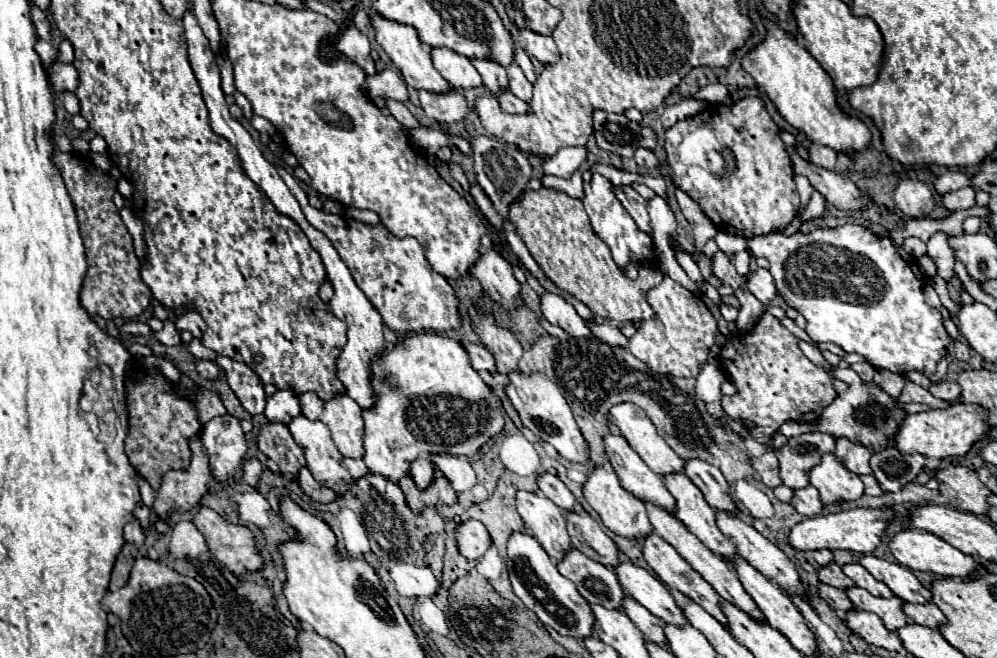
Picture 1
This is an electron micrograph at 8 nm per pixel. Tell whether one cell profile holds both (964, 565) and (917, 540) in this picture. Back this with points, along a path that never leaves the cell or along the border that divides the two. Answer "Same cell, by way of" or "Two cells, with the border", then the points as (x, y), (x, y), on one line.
Same cell, by way of (940, 555)

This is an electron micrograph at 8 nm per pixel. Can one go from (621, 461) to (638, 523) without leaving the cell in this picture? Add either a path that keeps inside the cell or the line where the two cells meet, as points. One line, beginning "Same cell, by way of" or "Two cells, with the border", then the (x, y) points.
Two cells, with the border (609, 466), (617, 474), (621, 486), (644, 502)

